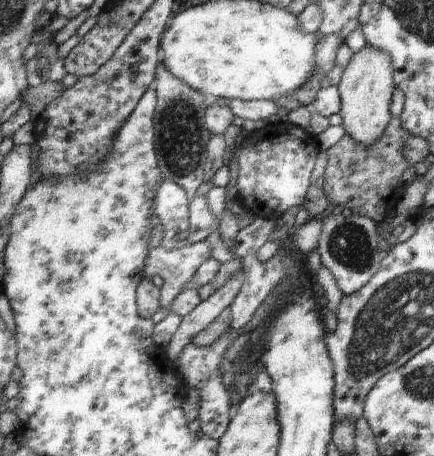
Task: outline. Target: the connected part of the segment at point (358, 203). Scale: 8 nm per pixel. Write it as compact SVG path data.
M392 118L382 136L372 146L362 146L354 142L350 136L342 136L332 148L326 150L326 168L324 168L324 186L322 194L330 202L330 206L350 208L352 214L368 218L374 222L376 232L382 232L382 240L388 240L388 236L396 234L392 228L388 228L392 216L396 216L394 208L400 202L404 188L400 186L400 176L404 170L410 168L410 164L402 158L400 148L410 138L400 126L398 118Z

